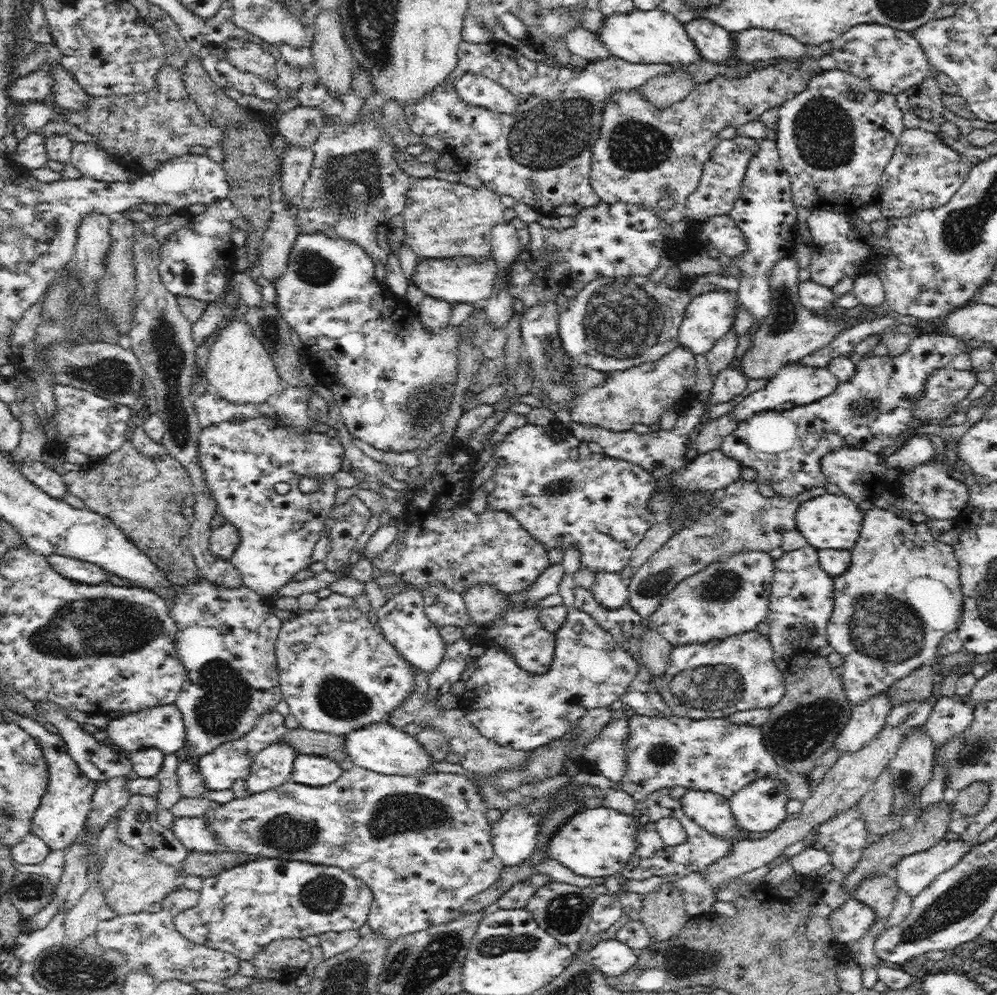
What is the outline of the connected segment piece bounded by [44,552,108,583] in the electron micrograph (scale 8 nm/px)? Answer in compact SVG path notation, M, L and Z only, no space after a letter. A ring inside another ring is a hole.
M54 552L44 555L44 557L46 557L46 561L48 561L52 569L58 574L65 575L66 578L88 583L106 582L104 580L108 574L104 574L102 569L91 562Z

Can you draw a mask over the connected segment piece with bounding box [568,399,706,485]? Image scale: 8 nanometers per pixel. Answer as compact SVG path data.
M693 400L690 408L685 410L683 414L679 414L674 430L652 431L648 434L638 434L634 429L629 431L615 431L599 424L570 422L568 425L572 436L582 442L596 442L604 448L605 454L612 458L621 459L627 462L634 462L649 470L656 478L659 485L666 482L666 476L672 470L678 470L680 466L684 466L688 462L684 458L685 451L689 444L689 435L698 423L701 423L701 416L706 411L705 403Z

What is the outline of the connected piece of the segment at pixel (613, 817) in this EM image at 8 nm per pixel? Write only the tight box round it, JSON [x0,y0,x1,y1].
[541,806,636,878]

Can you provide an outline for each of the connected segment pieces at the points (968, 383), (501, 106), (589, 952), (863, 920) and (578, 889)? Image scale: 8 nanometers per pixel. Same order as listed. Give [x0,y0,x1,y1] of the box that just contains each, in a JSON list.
[[910,365,977,427],[454,72,518,115],[581,938,636,975],[829,896,882,946],[526,881,598,946]]

